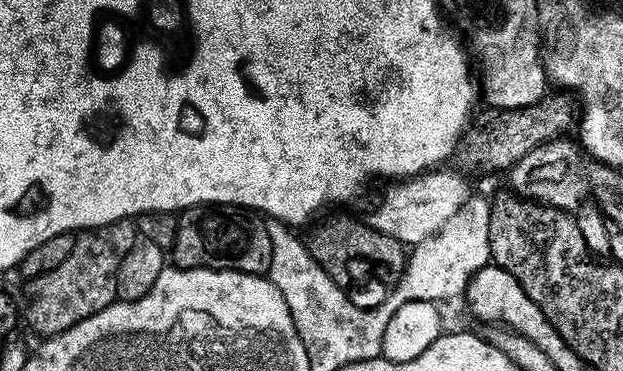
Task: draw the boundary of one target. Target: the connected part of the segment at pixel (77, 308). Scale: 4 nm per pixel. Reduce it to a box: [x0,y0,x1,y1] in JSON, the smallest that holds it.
[24,220,138,339]

